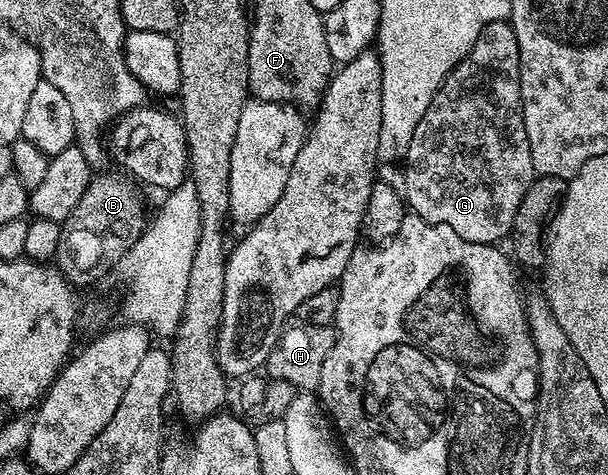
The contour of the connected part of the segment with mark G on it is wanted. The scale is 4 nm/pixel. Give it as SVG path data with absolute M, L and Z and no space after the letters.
M508 21L487 24L468 56L446 76L411 136L404 166L403 197L412 213L431 224L455 228L463 240L497 244L500 238L510 237L515 212L531 188L535 171L521 107L519 44Z

